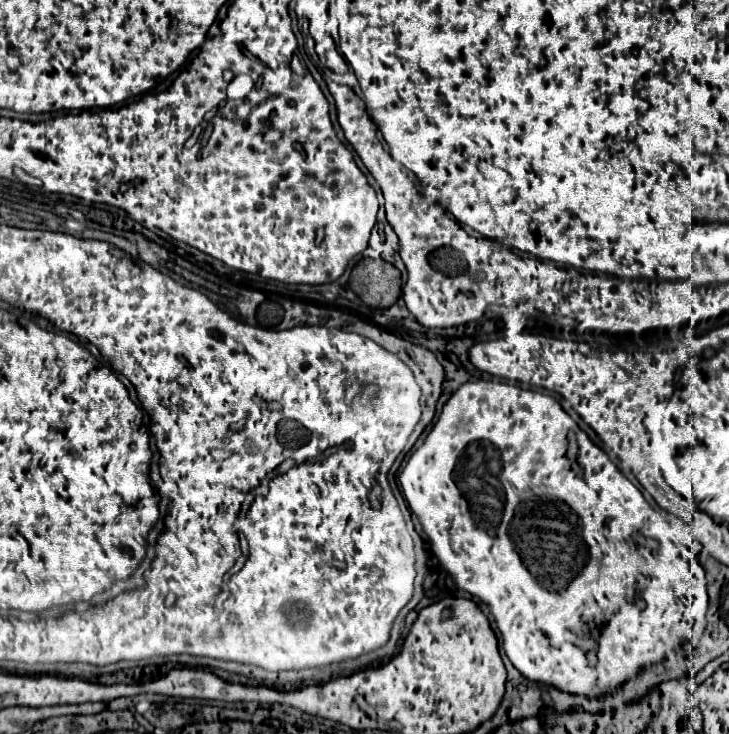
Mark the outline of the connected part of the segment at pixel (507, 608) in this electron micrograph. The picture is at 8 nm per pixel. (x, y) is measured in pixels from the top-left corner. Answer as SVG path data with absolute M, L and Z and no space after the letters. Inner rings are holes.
M473 380L462 384L450 396L450 400L444 404L438 422L434 424L430 434L424 438L422 446L410 456L404 472L400 474L400 484L402 484L402 490L404 490L406 502L410 504L412 512L418 516L418 520L420 520L420 524L422 524L422 528L424 528L430 544L432 544L432 552L436 554L436 558L440 560L444 570L454 578L458 588L468 590L470 594L478 596L482 602L488 604L488 608L494 614L494 620L498 624L498 630L502 634L504 652L520 674L530 678L530 680L544 682L544 684L550 684L554 688L560 688L564 692L586 694L586 696L602 696L617 690L624 680L628 680L636 672L640 672L642 666L652 664L652 662L660 662L660 660L666 658L666 654L678 652L680 646L682 646L682 636L692 636L700 618L704 618L704 628L706 628L708 594L706 594L706 580L704 580L704 568L702 568L702 560L706 560L705 549L693 537L692 523L685 523L682 519L676 517L678 514L674 514L674 512L667 513L663 510L654 509L660 508L656 504L656 500L640 486L640 482L634 478L634 474L628 470L628 466L624 466L618 458L614 458L612 454L608 454L608 450L604 450L600 436L590 428L590 430L583 430L589 436L588 438L576 426L576 422L584 422L584 420L578 416L578 412L572 408L572 404L568 400L564 400L558 392L547 391L561 406L548 394L522 390L519 386L508 382ZM568 430L576 432L580 472L572 470L568 458L564 456L566 444L568 444L566 442ZM634 534L642 534L646 538L656 540L658 552L656 554L644 552L644 548L642 548L642 552L632 552L630 550L630 538ZM636 588L642 588L642 600L634 600Z

